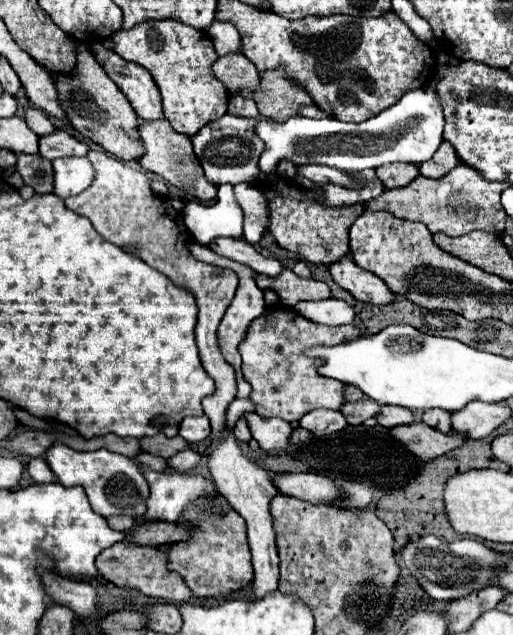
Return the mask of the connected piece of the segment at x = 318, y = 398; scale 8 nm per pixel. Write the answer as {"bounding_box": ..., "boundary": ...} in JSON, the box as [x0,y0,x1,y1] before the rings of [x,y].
{"bounding_box":[240,307,360,423],"boundary":[[[268,307],[264,315],[252,321],[248,327],[248,337],[240,343],[242,373],[252,385],[250,401],[256,405],[254,411],[260,417],[280,417],[292,423],[320,407],[340,409],[344,403],[344,385],[318,375],[314,365],[316,361],[302,355],[302,351],[314,345],[338,345],[358,335],[360,331],[352,325],[328,327],[304,319],[290,307]]]}

